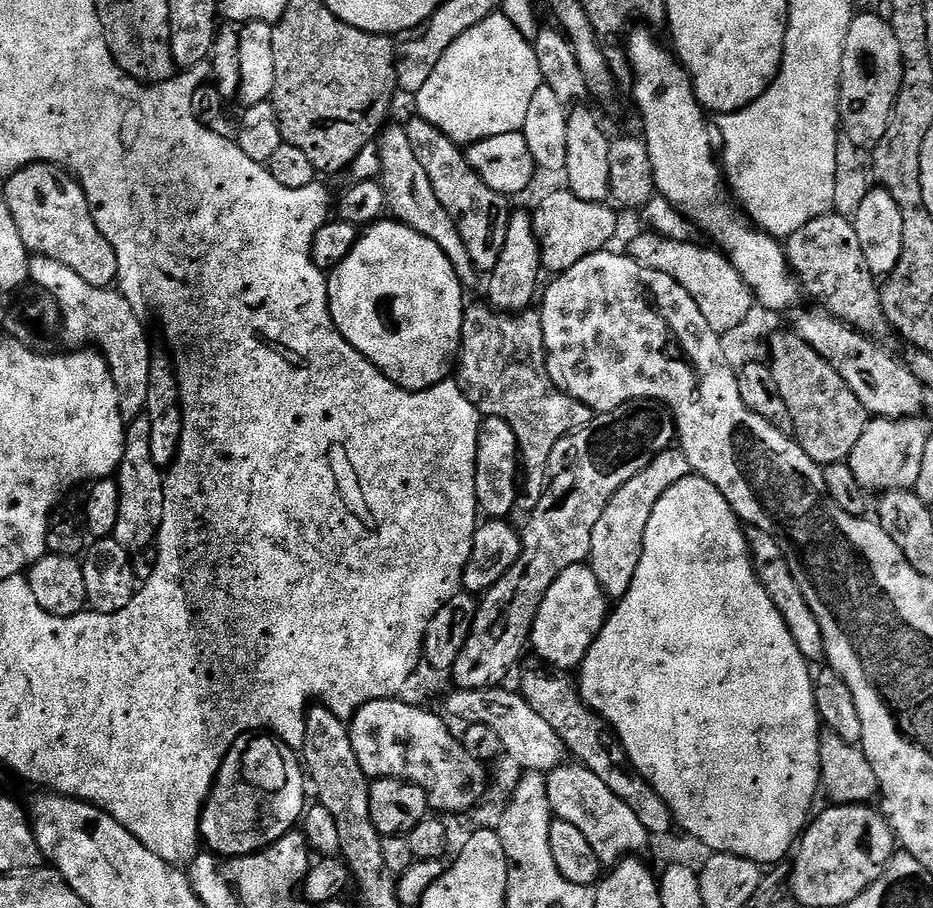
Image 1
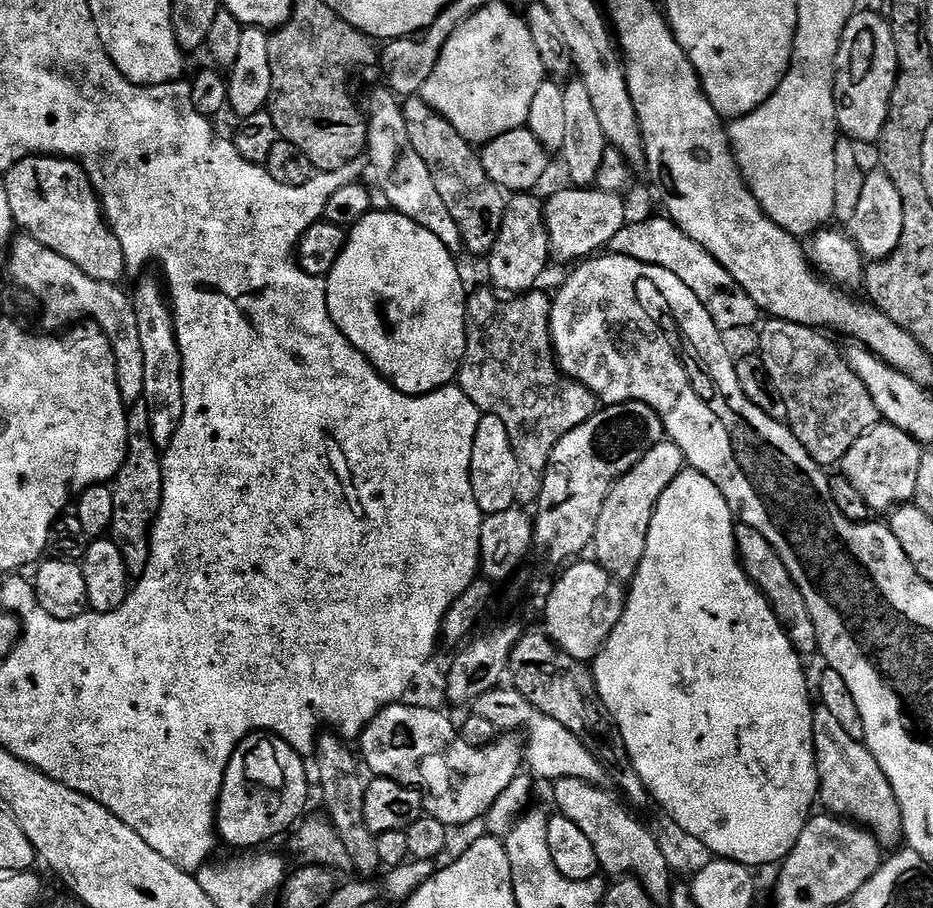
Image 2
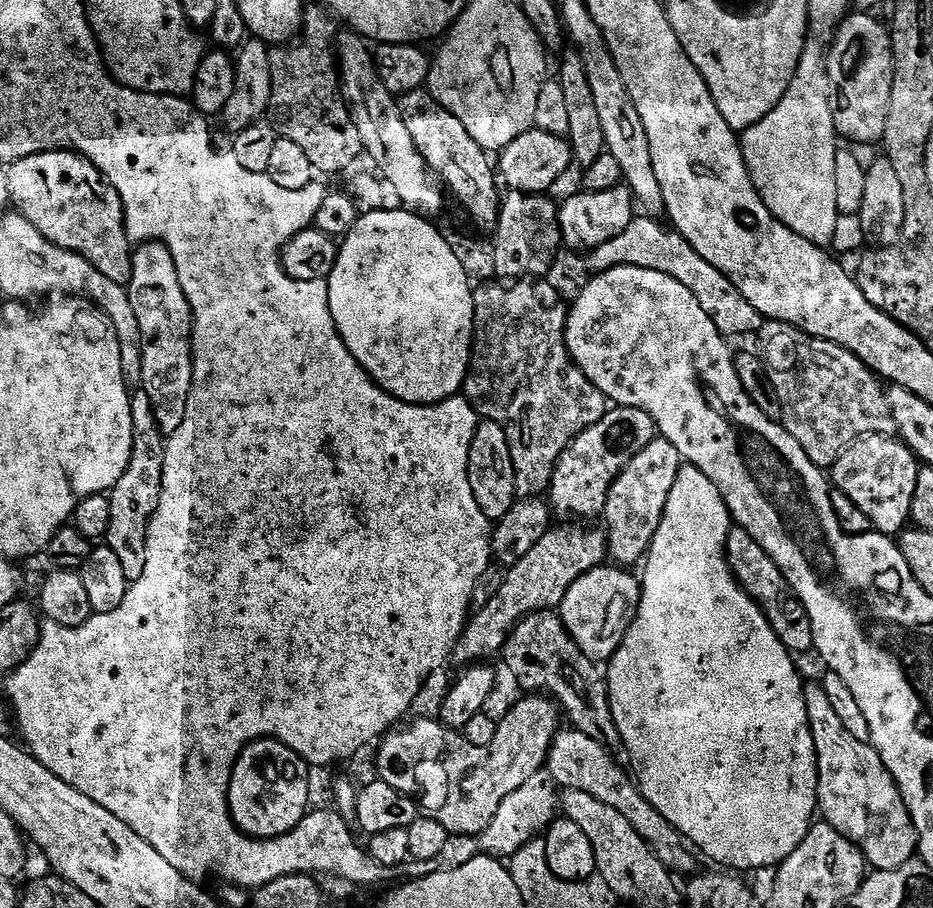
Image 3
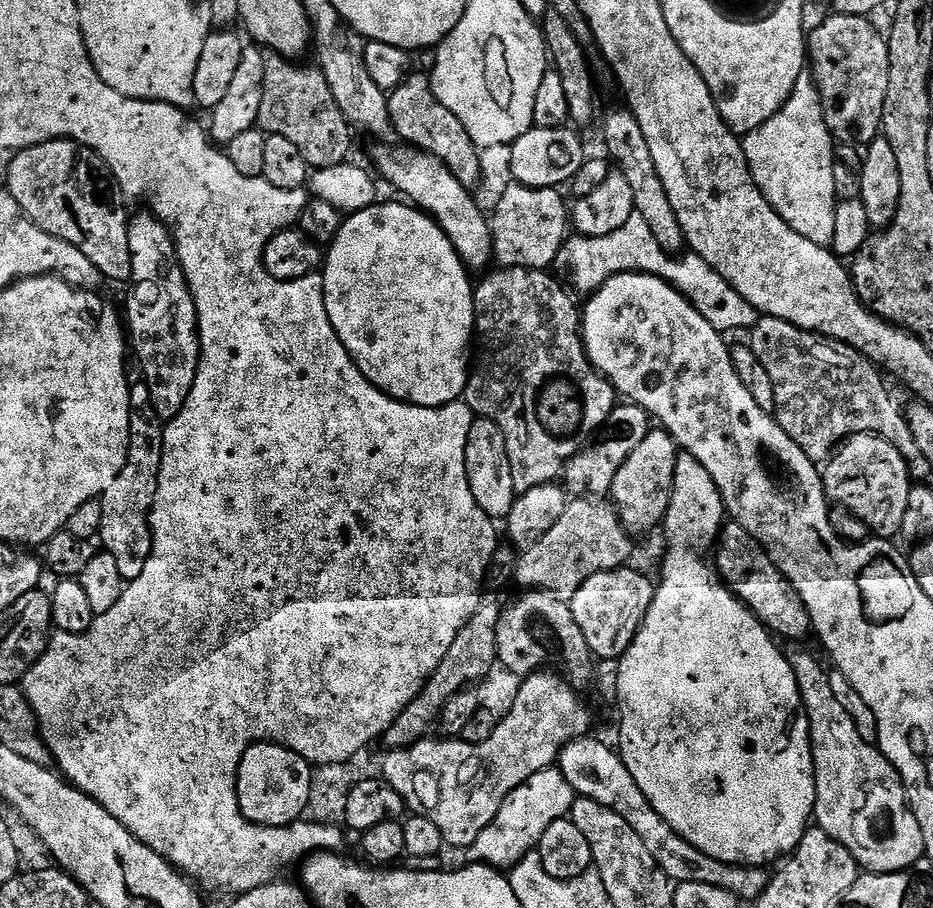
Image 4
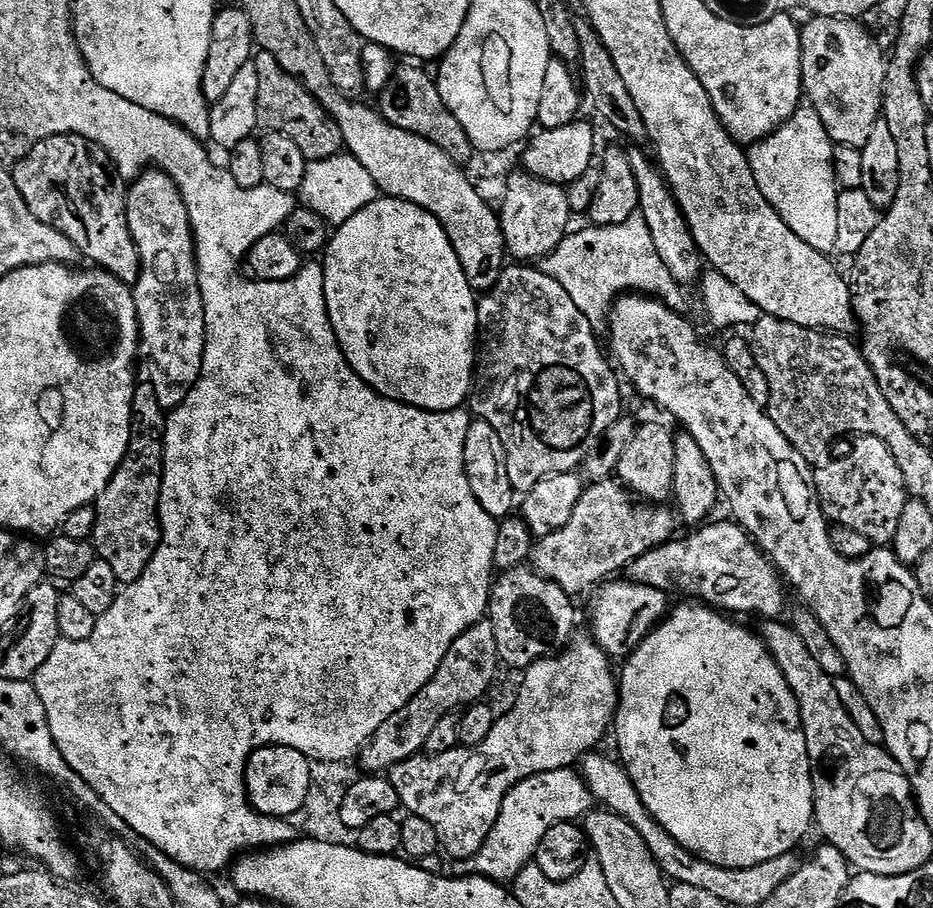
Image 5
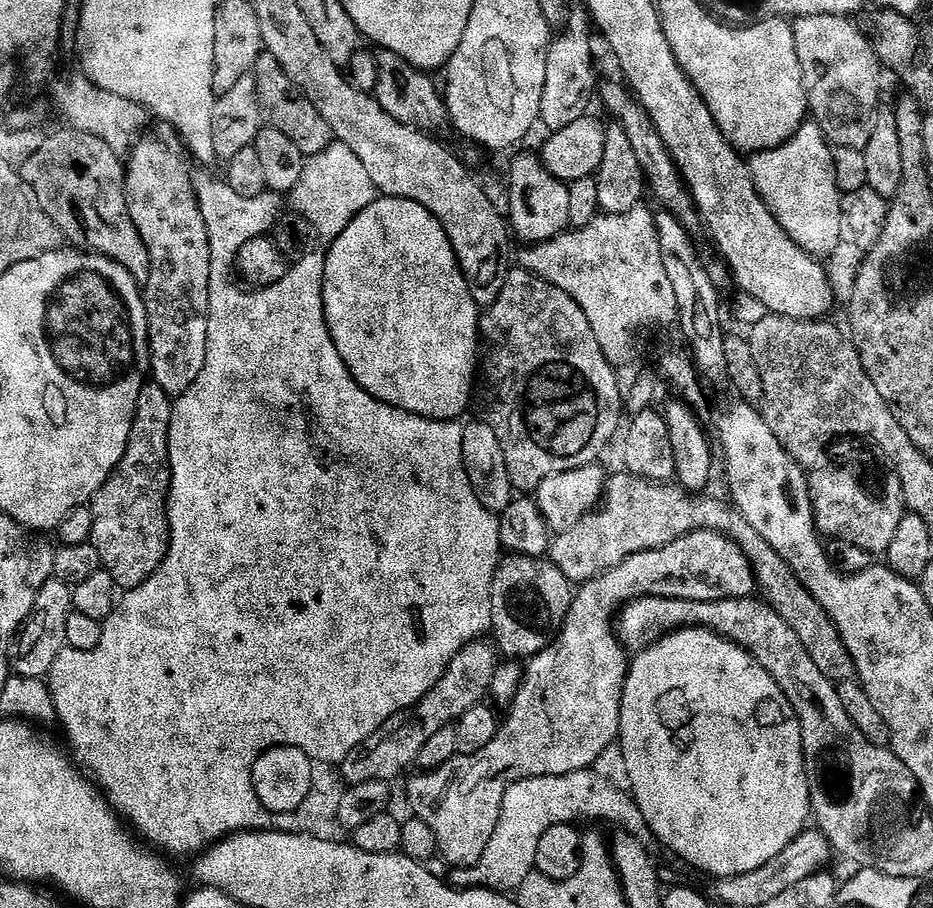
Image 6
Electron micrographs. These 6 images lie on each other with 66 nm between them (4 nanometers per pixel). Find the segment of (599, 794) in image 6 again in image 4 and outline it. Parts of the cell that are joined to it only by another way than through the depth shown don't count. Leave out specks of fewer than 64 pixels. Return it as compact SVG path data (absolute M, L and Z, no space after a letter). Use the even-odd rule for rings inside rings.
M559 767L542 770L534 774L534 778L526 778L522 786L518 786L508 795L506 802L502 802L502 810L494 814L494 822L490 822L490 826L486 826L486 830L478 834L478 842L463 850L445 846L438 857L439 867L455 870L468 868L471 864L489 864L492 868L510 870L518 862L527 861L531 852L533 855L550 822L565 819L571 813L576 799L576 791L560 773Z

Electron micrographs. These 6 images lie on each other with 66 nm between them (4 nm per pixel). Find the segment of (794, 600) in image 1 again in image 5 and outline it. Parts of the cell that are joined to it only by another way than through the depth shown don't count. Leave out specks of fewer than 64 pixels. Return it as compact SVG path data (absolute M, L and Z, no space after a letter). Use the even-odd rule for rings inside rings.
M728 518L718 521L717 524L712 523L705 523L703 526L689 531L692 533L685 540L673 538L668 543L642 554L642 558L638 558L630 566L631 579L637 584L654 586L666 593L671 593L672 588L681 588L684 592L693 592L696 595L693 597L704 602L710 602L711 607L723 610L728 614L753 612L754 615L760 616L759 618L764 620L781 619L785 615L783 612L786 584L780 573L776 571L776 565L760 551L759 544L748 535L748 531L741 524Z

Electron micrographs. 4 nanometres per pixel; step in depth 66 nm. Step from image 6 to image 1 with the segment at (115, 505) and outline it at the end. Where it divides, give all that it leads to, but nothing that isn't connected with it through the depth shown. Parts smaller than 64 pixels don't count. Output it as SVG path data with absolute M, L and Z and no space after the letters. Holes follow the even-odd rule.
M141 414L127 425L124 433L124 453L114 479L120 488L118 526L114 539L132 560L137 578L147 578L156 565L156 536L162 526L165 473L150 458L150 422Z

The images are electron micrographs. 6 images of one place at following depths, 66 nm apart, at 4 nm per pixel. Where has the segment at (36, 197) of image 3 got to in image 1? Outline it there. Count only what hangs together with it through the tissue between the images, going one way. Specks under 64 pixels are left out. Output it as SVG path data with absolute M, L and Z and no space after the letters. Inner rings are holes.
M31 164L7 177L3 184L6 206L14 214L18 234L22 234L29 253L70 266L74 274L95 288L112 288L116 284L118 258L114 246L98 230L86 194L75 176L54 164Z

